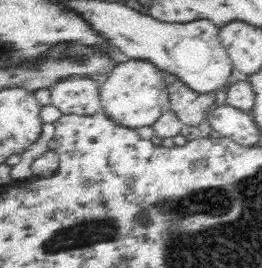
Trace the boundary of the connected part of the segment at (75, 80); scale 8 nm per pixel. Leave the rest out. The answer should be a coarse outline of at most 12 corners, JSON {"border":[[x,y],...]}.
{"border":[[70,75],[51,90],[63,114],[103,111],[98,79]]}

